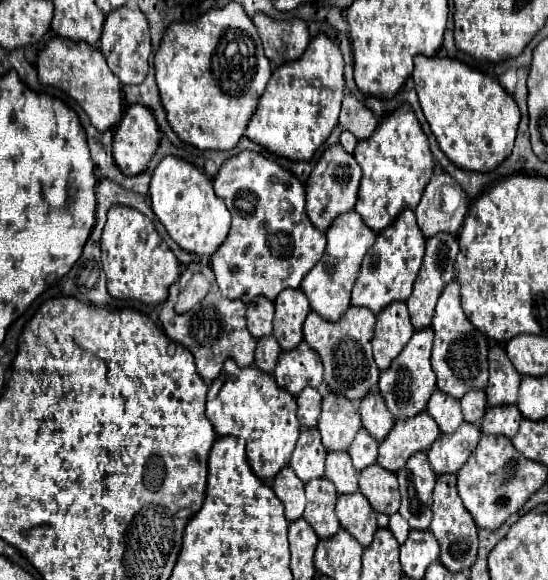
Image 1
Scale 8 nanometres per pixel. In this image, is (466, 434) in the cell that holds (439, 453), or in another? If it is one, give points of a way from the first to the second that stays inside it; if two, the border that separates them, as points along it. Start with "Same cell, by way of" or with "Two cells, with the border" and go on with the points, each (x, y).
Same cell, by way of (452, 442)

